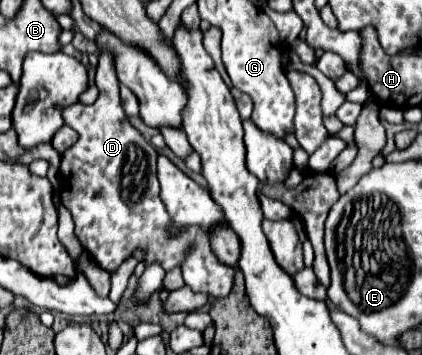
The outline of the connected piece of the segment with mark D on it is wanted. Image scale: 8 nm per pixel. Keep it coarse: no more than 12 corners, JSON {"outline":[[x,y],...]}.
{"outline":[[111,56],[63,110],[61,202],[95,262],[135,248],[223,298],[235,268],[191,228],[167,238],[157,150],[127,120]]}

